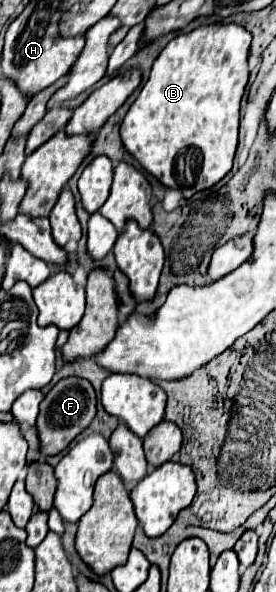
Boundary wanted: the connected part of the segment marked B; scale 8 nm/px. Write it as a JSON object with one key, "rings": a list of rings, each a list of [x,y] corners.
{"rings":[[[204,25],[174,37],[152,65],[150,77],[128,109],[120,137],[124,149],[164,187],[178,189],[184,199],[212,189],[230,169],[238,145],[238,109],[248,83],[248,49],[252,35],[242,25]]]}

